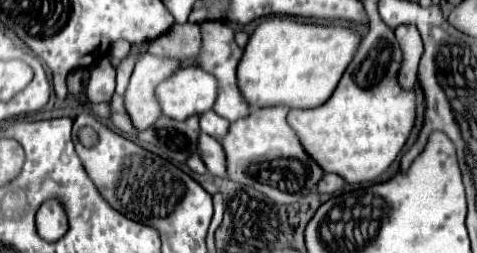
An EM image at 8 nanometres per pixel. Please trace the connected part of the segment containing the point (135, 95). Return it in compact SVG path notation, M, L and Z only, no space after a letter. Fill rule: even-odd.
M144 52L138 58L128 90L124 94L124 106L138 130L150 128L162 116L154 90L160 82L168 80L178 68L178 58L154 56L150 52Z

